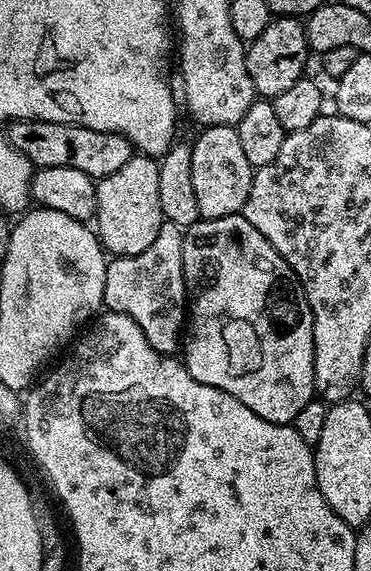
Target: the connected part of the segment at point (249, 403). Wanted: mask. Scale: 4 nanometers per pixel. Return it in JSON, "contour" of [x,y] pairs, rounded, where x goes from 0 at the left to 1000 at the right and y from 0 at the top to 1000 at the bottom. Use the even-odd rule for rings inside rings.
{"contour":[[[658,375],[580,382],[577,385],[539,384],[512,399],[496,401],[496,410],[493,466],[499,471],[563,469],[563,490],[544,494],[542,506],[534,508],[523,525],[518,520],[515,538],[504,546],[504,587],[493,595],[499,646],[509,650],[515,662],[526,662],[558,676],[580,676],[580,683],[601,683],[612,690],[623,690],[623,697],[644,697],[644,704],[655,704],[655,711],[666,711],[666,718],[687,718],[687,725],[698,725],[698,732],[720,732],[720,739],[741,739],[744,743],[787,744],[795,725],[806,725],[806,718],[817,718],[817,711],[827,711],[827,704],[849,699],[844,683],[844,636],[849,634],[844,552],[817,501],[801,490],[801,482],[784,473],[774,457],[741,438],[741,431],[730,431],[730,424],[720,424],[720,417],[709,417],[709,410],[698,410],[698,403],[687,403],[687,396],[677,396],[677,389],[666,389]]]}

